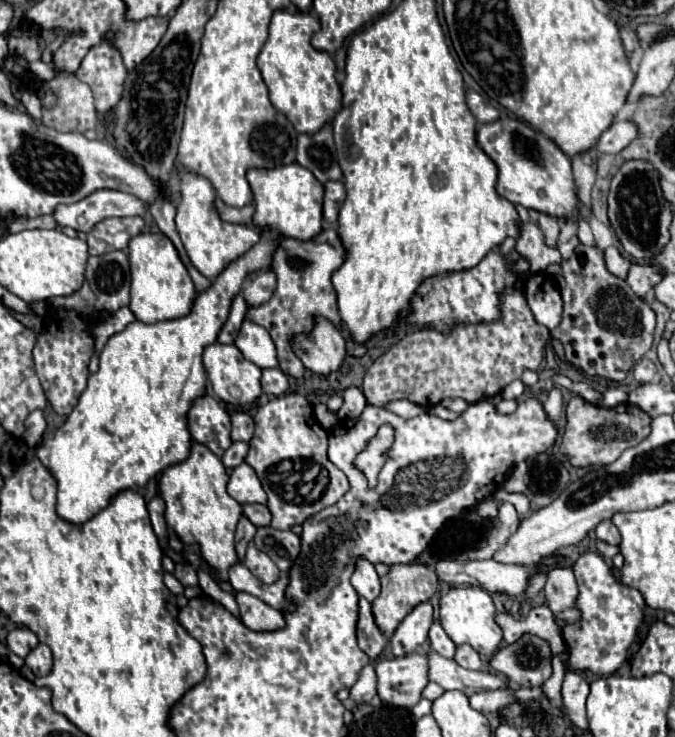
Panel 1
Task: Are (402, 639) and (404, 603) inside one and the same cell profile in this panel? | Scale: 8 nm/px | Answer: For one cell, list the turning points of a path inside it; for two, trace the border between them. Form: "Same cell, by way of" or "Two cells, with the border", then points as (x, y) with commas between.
Two cells, with the border (391, 636), (398, 628), (398, 625), (404, 620), (404, 617), (414, 607), (417, 607), (424, 601), (434, 601)

